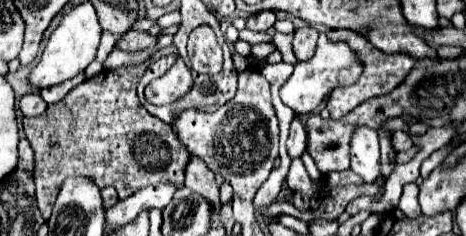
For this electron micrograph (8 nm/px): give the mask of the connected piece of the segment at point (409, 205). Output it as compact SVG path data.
M416 183L404 185L404 193L402 193L402 197L400 197L398 209L400 209L408 219L416 219L416 217L422 215L420 205L418 205L418 185L416 185Z

